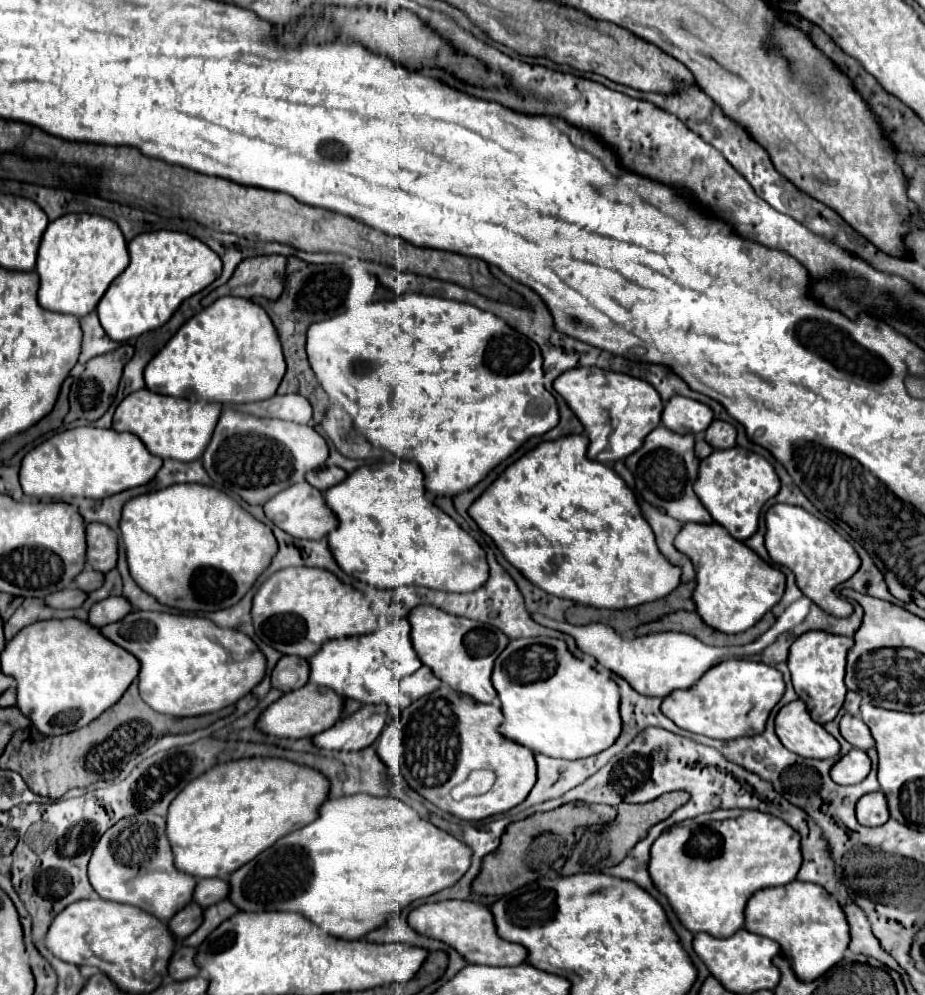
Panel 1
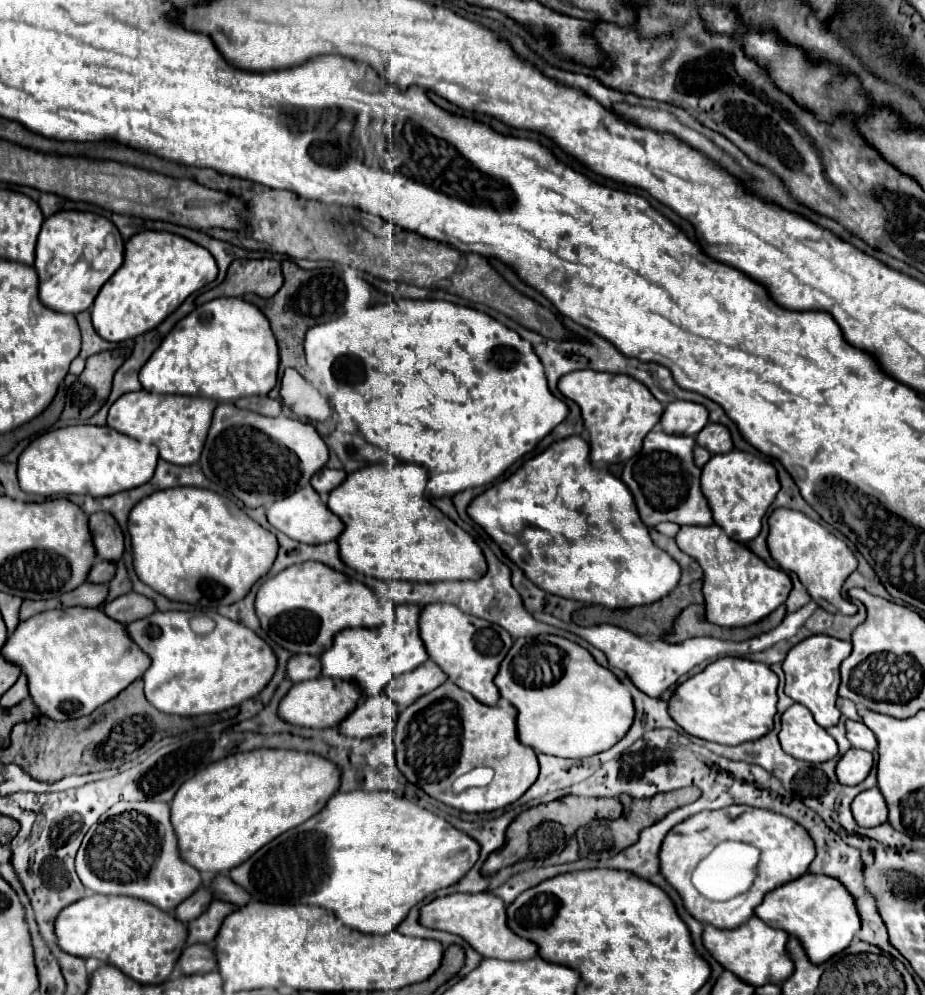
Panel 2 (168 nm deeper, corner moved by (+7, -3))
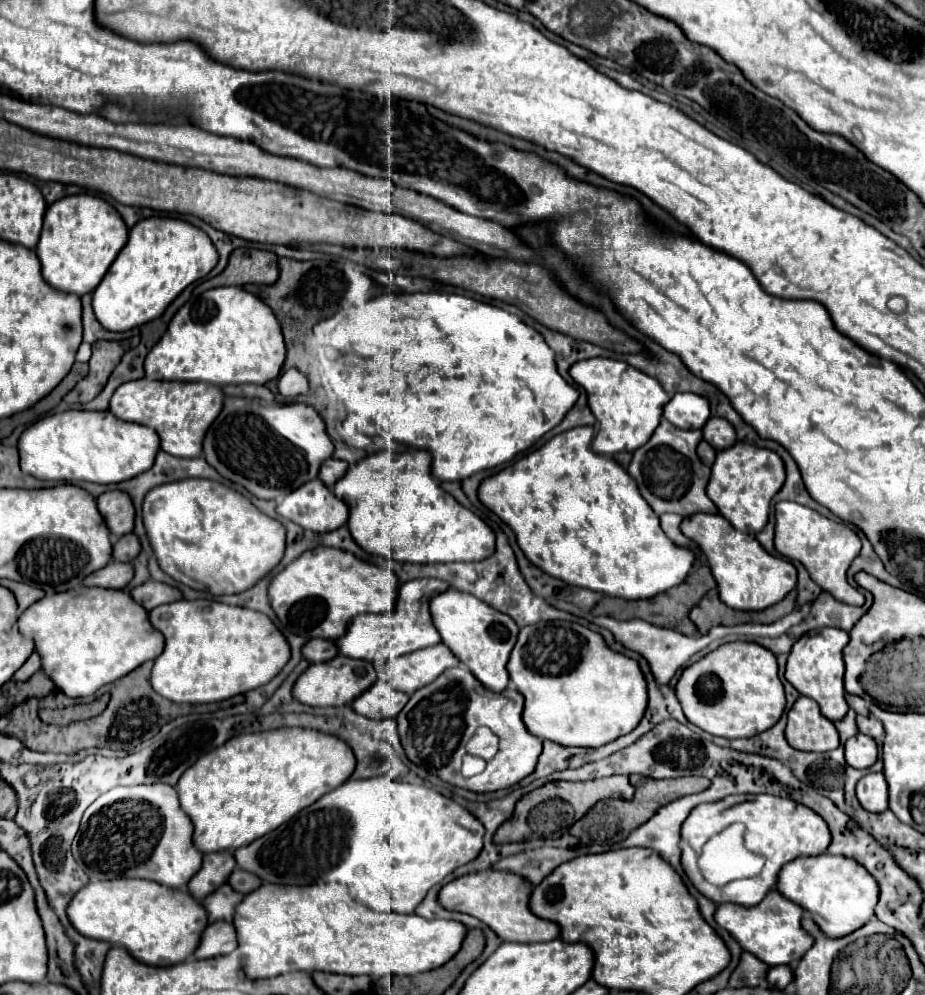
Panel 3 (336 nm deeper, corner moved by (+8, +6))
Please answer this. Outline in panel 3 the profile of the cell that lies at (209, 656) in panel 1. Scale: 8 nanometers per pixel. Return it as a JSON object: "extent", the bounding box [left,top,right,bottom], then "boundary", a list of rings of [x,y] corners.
{"extent":[150,599,290,703],"boundary":[[[182,599],[152,609],[150,621],[154,621],[154,627],[158,627],[158,631],[166,637],[166,647],[154,661],[152,687],[156,693],[176,703],[214,703],[246,693],[266,685],[290,661],[290,645],[280,629],[264,613],[246,607],[232,607],[218,601],[202,603]]]}

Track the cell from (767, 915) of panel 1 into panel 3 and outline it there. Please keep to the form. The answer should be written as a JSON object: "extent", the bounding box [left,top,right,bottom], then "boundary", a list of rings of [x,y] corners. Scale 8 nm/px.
{"extent":[778,853,880,937],"boundary":[[[830,853],[786,863],[782,879],[778,879],[778,889],[782,889],[788,899],[802,905],[826,935],[834,937],[848,935],[866,925],[874,917],[874,907],[880,899],[878,881],[858,861]]]}

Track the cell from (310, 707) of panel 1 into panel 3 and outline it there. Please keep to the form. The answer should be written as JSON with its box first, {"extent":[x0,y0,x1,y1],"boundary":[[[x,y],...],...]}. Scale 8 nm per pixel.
{"extent":[294,655,378,707],"boundary":[[[338,655],[330,659],[328,663],[314,663],[310,665],[296,681],[294,685],[294,697],[304,705],[316,705],[316,707],[330,707],[330,705],[346,705],[352,703],[362,691],[366,691],[374,681],[378,679],[378,673],[372,663],[362,659],[348,659],[344,655]]]}

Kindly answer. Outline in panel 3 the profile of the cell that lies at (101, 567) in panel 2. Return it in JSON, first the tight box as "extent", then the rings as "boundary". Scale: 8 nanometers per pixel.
{"extent":[114,533,140,561],"boundary":[[[136,533],[122,535],[114,541],[114,559],[118,561],[132,561],[140,553],[140,539]]]}

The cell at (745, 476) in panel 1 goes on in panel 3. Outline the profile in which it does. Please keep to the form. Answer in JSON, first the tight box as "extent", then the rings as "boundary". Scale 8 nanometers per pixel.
{"extent":[708,443,786,535],"boundary":[[[736,443],[734,447],[718,453],[708,483],[708,497],[716,503],[718,511],[734,525],[734,529],[756,535],[768,523],[770,501],[784,485],[784,479],[786,479],[784,463],[774,451]]]}

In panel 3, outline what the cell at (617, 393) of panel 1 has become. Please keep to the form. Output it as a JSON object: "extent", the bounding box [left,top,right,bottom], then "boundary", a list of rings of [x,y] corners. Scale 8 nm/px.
{"extent":[570,357,670,455],"boundary":[[[606,357],[584,359],[572,365],[570,375],[588,393],[588,405],[600,423],[600,431],[594,437],[592,447],[602,455],[614,455],[620,451],[632,453],[642,447],[658,427],[664,405],[670,401],[668,393],[654,377],[638,371],[624,361]]]}

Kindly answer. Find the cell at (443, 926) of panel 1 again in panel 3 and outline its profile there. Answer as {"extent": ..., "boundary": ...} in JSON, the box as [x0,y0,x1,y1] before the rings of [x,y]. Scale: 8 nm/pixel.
{"extent":[440,869,560,943],"boundary":[[[486,869],[478,873],[462,875],[450,883],[446,883],[440,891],[440,903],[452,911],[464,911],[482,919],[490,925],[498,937],[504,941],[520,941],[520,943],[534,943],[534,941],[552,941],[560,935],[560,927],[554,921],[540,919],[530,911],[530,895],[534,885],[512,873],[512,871],[498,871]]]}

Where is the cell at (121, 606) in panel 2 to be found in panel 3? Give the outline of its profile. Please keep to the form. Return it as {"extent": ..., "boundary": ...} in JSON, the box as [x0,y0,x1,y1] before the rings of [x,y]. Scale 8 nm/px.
{"extent":[130,581,182,611],"boundary":[[[148,581],[136,589],[130,591],[132,597],[144,605],[144,609],[152,611],[154,607],[158,605],[164,605],[164,603],[174,603],[178,599],[182,599],[182,593],[176,589],[176,587],[170,587],[166,583],[158,583],[158,581]]]}

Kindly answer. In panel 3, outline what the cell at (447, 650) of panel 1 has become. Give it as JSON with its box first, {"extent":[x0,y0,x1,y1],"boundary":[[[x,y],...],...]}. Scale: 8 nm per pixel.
{"extent":[430,589,518,691],"boundary":[[[448,589],[446,593],[434,597],[430,603],[430,613],[436,629],[442,635],[442,643],[446,643],[454,655],[458,655],[460,663],[466,665],[486,689],[504,691],[508,685],[506,663],[518,637],[516,621],[474,595],[456,589]]]}

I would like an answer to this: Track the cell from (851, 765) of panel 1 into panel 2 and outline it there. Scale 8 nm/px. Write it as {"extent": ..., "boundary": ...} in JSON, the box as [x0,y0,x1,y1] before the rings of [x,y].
{"extent":[835,748,873,786],"boundary":[[[849,748],[837,762],[835,774],[837,780],[845,786],[857,786],[859,782],[863,782],[869,774],[873,766],[873,756],[871,752],[865,750],[857,750],[857,748]]]}

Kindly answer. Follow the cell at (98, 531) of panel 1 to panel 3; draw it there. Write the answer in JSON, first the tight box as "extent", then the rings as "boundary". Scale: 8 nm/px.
{"extent":[98,491,136,537],"boundary":[[[106,491],[98,497],[98,509],[106,519],[106,525],[112,535],[122,537],[134,529],[136,509],[128,493],[124,491]]]}

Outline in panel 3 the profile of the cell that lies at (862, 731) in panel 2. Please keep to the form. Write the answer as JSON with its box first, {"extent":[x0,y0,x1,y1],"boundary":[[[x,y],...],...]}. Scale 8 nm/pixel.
{"extent":[856,715,884,741],"boundary":[[[858,715],[856,723],[858,723],[860,733],[866,733],[866,735],[870,735],[870,737],[876,739],[876,741],[880,741],[880,739],[884,737],[884,727],[882,727],[882,723],[880,723],[878,719],[874,719],[872,715],[868,715],[868,717]]]}

